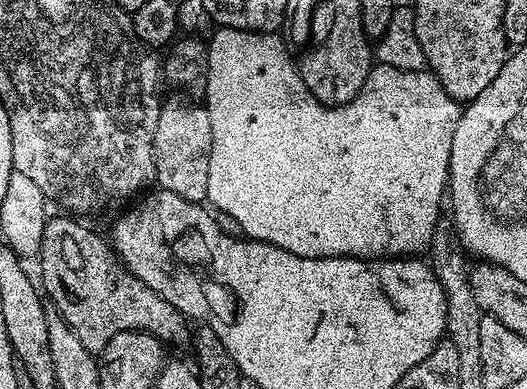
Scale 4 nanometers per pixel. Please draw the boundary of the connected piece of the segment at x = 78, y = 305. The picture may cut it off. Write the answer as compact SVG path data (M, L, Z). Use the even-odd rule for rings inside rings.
M71 215L62 216L48 216L41 235L41 251L37 258L39 273L43 276L41 289L87 350L102 354L113 335L134 329L151 333L164 343L172 341L175 345L186 346L193 337L188 318L177 311L173 303L165 303L157 291L145 287L141 279L134 277L116 257L114 248L104 238L103 242L89 226L82 225L79 222L82 220Z

